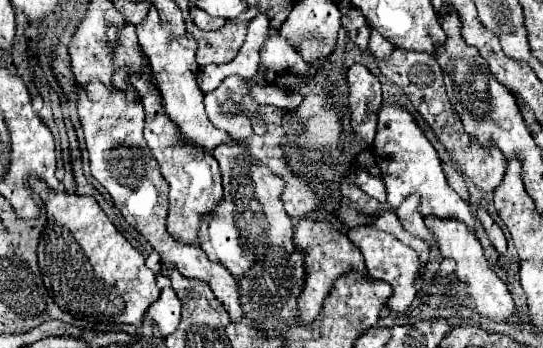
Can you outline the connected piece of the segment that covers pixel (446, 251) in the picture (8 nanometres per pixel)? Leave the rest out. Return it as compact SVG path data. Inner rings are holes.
M427 215L425 217L425 225L435 233L441 255L443 257L451 257L451 259L457 261L455 275L459 277L461 283L467 285L467 291L469 291L469 295L471 295L471 299L475 303L473 305L475 311L479 315L483 315L483 317L493 319L493 321L507 321L513 315L513 311L515 311L513 297L507 291L507 285L489 267L485 255L483 255L483 247L479 243L479 239L475 237L475 233L467 225L457 221L457 219L439 219L435 215Z

